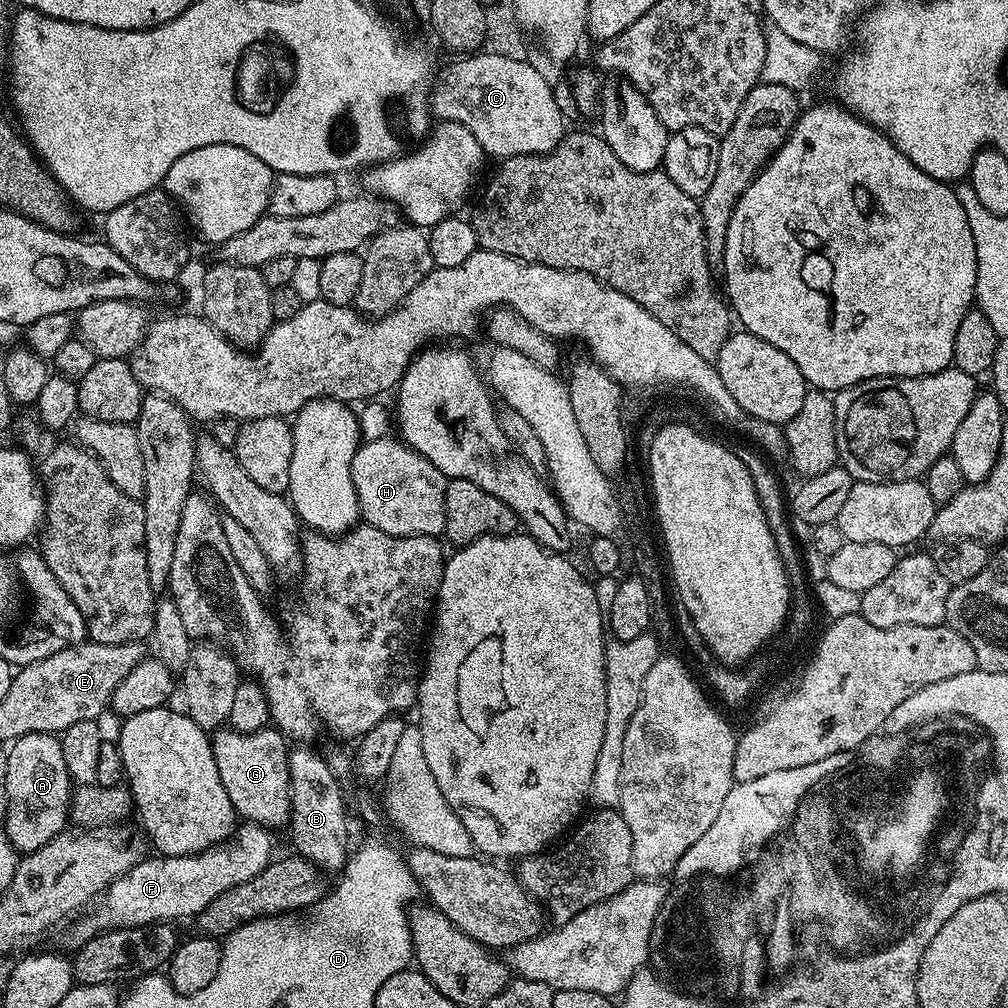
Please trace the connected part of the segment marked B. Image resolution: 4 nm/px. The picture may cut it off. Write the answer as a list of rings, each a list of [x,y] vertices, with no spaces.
[[[296,746],[288,753],[288,769],[292,783],[292,814],[290,829],[292,828],[292,844],[299,855],[305,856],[310,862],[320,867],[321,872],[339,873],[348,862],[350,847],[348,848],[348,816],[344,813],[344,792],[341,781],[336,779],[330,770],[327,759],[312,749],[312,746]]]

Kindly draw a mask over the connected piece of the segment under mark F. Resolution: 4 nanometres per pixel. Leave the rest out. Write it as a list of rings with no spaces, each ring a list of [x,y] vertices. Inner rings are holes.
[[[244,822],[237,827],[226,846],[207,848],[195,856],[152,854],[140,860],[107,888],[91,911],[81,915],[71,925],[73,928],[68,932],[69,949],[82,947],[90,938],[110,928],[177,922],[187,916],[188,919],[195,918],[202,910],[206,910],[206,906],[210,906],[210,902],[214,902],[214,898],[218,898],[218,894],[230,890],[230,886],[242,886],[242,882],[250,882],[250,878],[272,863],[272,836],[273,833],[261,824]]]

